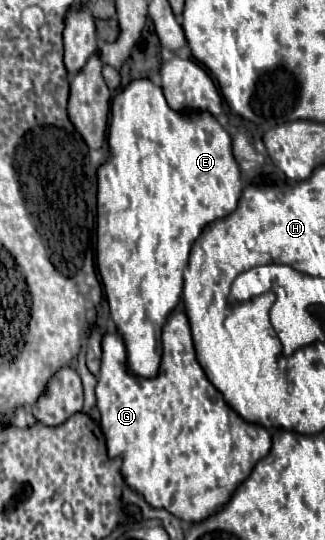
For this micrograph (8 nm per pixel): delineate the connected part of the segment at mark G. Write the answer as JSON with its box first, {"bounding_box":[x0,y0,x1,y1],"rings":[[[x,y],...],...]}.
{"bounding_box":[96,310,270,522],"rings":[[[174,310],[162,328],[162,362],[158,374],[154,378],[142,378],[128,374],[126,366],[124,338],[118,332],[104,334],[96,406],[100,410],[100,426],[106,436],[110,458],[122,458],[126,484],[138,490],[150,506],[166,508],[186,522],[198,522],[198,518],[214,514],[214,510],[226,502],[226,494],[230,494],[230,490],[250,474],[254,464],[270,452],[270,432],[264,426],[240,418],[208,380],[196,360],[190,324],[182,310]]]}

